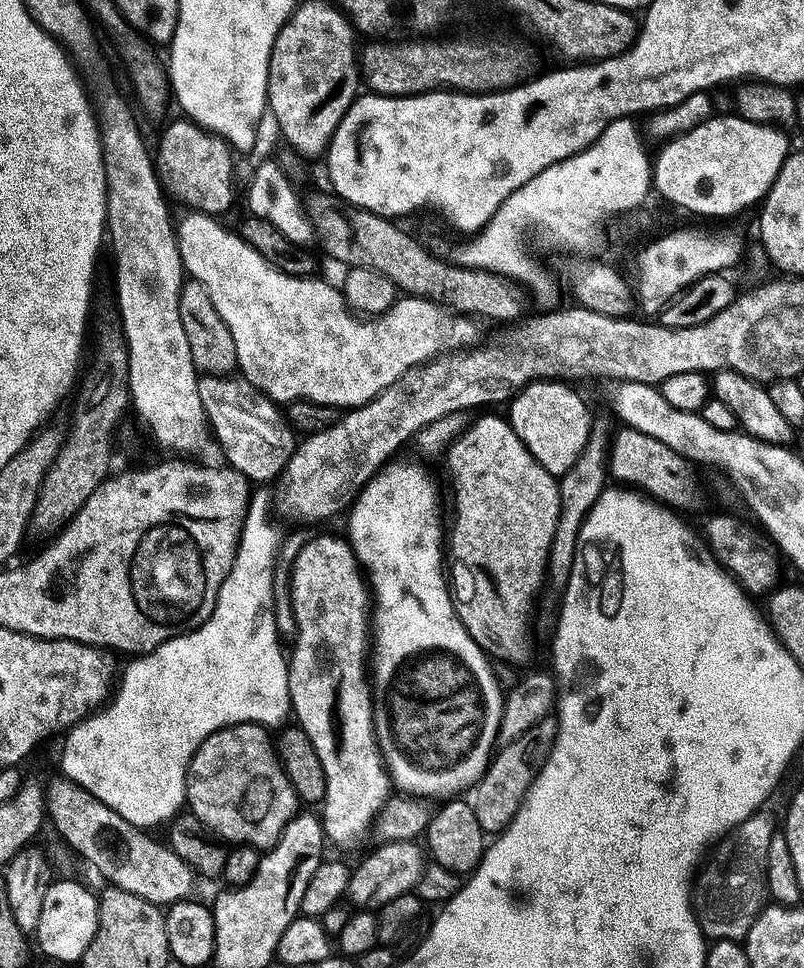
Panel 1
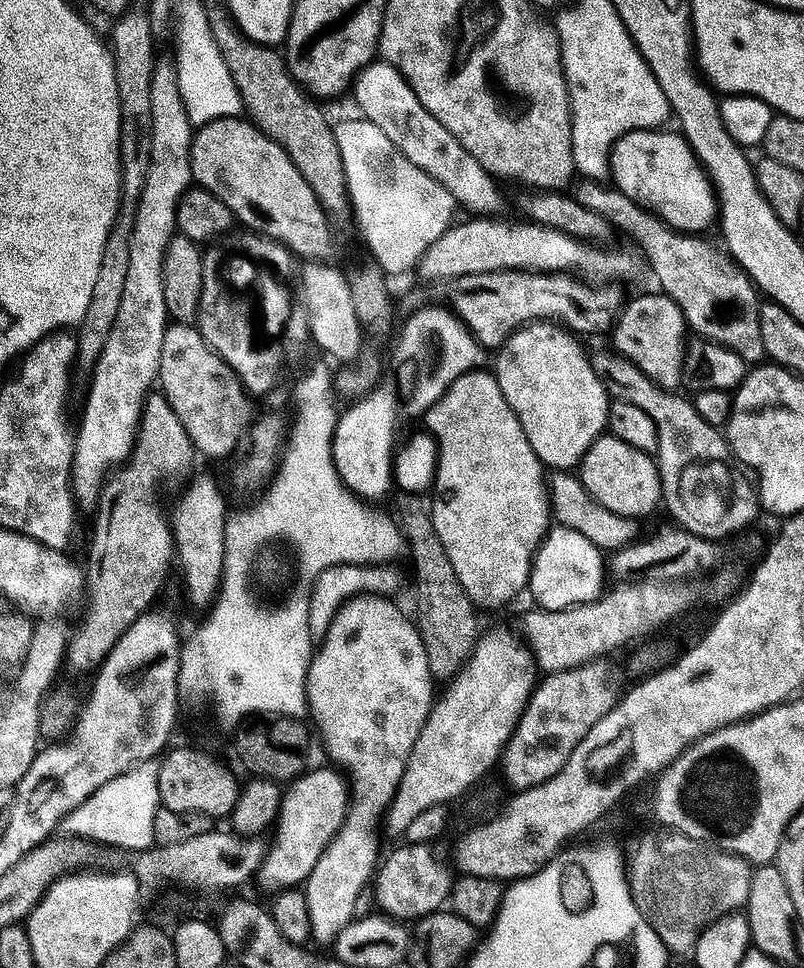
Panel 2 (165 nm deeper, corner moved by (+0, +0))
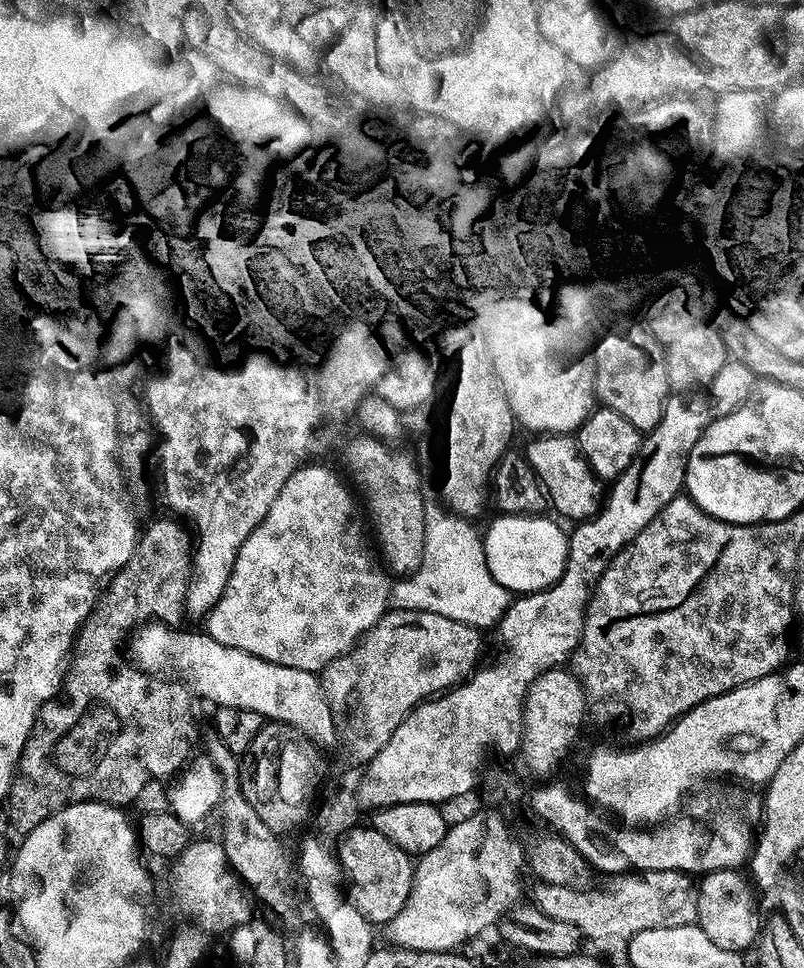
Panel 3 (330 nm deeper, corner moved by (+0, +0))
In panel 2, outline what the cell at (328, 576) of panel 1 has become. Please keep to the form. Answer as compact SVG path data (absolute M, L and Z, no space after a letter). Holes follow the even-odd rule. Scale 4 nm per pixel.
M360 595L345 600L329 626L324 643L315 649L312 663L308 665L307 715L312 716L314 728L316 723L320 740L333 760L331 763L342 770L350 781L350 807L346 822L333 838L332 845L322 854L318 866L314 866L306 885L312 923L311 939L327 946L333 945L342 929L357 919L356 907L361 896L365 895L367 888L364 887L373 883L381 859L376 827L379 824L381 827L382 817L392 807L392 799L408 769L408 759L438 696L438 692L432 689L434 679L420 629L411 619L408 621L392 602L381 595Z

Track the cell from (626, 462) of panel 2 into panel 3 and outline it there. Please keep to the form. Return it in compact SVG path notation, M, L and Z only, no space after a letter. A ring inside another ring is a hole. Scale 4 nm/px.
M541 436L533 439L533 444L526 451L526 459L533 471L536 472L536 479L547 496L547 503L552 508L556 507L557 517L565 516L571 522L583 522L592 519L602 507L602 501L606 496L606 488L596 472L588 465L586 457L580 449L579 442L572 436Z

